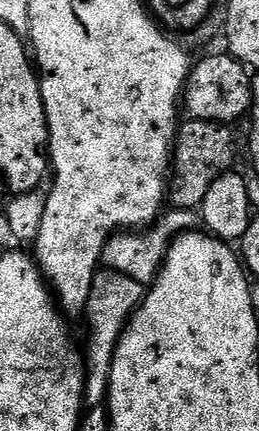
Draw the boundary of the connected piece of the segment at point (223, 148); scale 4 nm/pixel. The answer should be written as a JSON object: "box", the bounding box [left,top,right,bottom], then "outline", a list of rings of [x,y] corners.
{"box":[168,120,238,211],"outline":[[[186,120],[174,135],[172,177],[168,182],[168,202],[171,207],[197,211],[214,181],[235,169],[238,146],[229,125],[204,120]]]}

